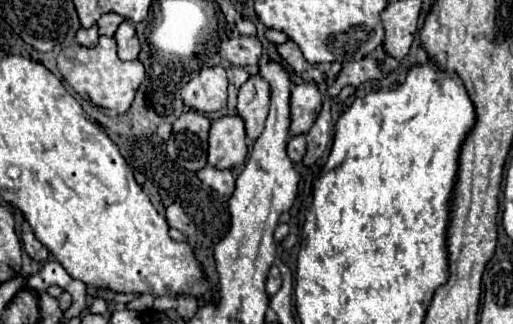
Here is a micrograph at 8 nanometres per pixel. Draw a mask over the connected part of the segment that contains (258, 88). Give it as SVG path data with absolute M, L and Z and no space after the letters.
M259 75L249 77L239 89L237 113L245 121L245 131L249 139L257 139L263 133L265 119L269 113L269 85Z

